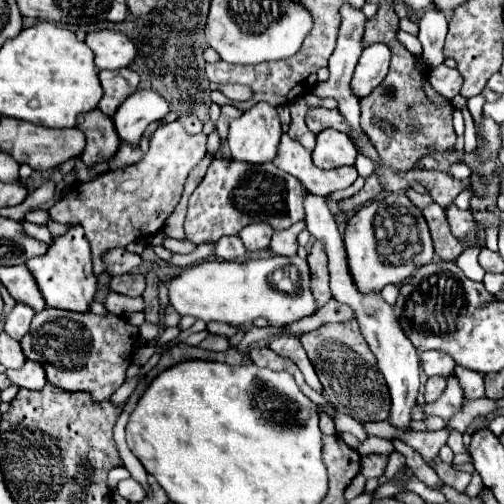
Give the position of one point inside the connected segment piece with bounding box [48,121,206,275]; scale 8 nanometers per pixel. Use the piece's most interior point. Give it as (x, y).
(116, 207)

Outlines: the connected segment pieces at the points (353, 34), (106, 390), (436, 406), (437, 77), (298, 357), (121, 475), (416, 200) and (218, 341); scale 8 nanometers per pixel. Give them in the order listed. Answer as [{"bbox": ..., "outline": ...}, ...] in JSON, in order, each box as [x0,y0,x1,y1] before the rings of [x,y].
[{"bbox":[314,5,366,137],"outline":[[[344,5],[340,9],[340,15],[342,15],[342,25],[340,25],[340,33],[338,33],[338,43],[336,43],[336,49],[334,53],[330,55],[330,63],[328,63],[328,69],[330,69],[330,77],[328,81],[322,81],[314,87],[314,95],[318,97],[330,97],[338,103],[338,111],[342,113],[342,117],[348,121],[350,125],[350,135],[352,137],[360,137],[362,135],[362,127],[360,127],[360,103],[358,103],[358,97],[354,97],[354,91],[350,89],[350,77],[354,73],[354,67],[358,63],[358,57],[360,53],[364,51],[364,29],[366,29],[366,15],[358,9],[352,9],[350,5]]]},{"bbox":[20,307,138,401],"outline":[[[46,307],[42,313],[34,315],[30,331],[24,335],[20,343],[28,359],[40,361],[44,365],[48,383],[64,391],[86,391],[92,395],[94,401],[104,401],[124,383],[124,373],[130,365],[130,353],[136,341],[138,341],[138,327],[130,325],[126,317],[114,313],[94,315],[94,313],[74,313],[74,311]]]},{"bbox":[423,375,464,429],"outline":[[[456,375],[448,377],[448,387],[442,393],[442,397],[434,403],[426,403],[423,410],[432,415],[438,415],[446,421],[446,429],[448,429],[448,421],[462,409],[464,403],[464,393],[462,393],[462,385],[456,379]]]},{"bbox":[428,65,462,99],"outline":[[[438,65],[438,67],[430,69],[428,81],[432,83],[432,87],[440,95],[444,95],[448,99],[458,95],[458,91],[462,87],[462,77],[460,77],[458,69],[452,69],[452,67],[446,67],[446,65]]]},{"bbox":[268,335,322,393],"outline":[[[278,335],[278,337],[272,339],[272,343],[270,343],[268,347],[270,347],[272,351],[276,351],[278,355],[292,359],[292,361],[298,365],[298,369],[302,371],[306,383],[308,383],[314,391],[322,393],[322,385],[320,385],[320,381],[318,381],[318,377],[316,377],[316,373],[314,373],[314,367],[312,367],[312,363],[310,363],[310,359],[306,357],[306,351],[304,351],[304,347],[302,347],[302,343],[300,343],[300,339],[298,339],[296,335]]]},{"bbox":[108,466,130,490],"outline":[[[124,466],[112,468],[108,473],[109,488],[115,490],[119,481],[128,477],[130,477],[130,473]]]},{"bbox":[406,187,432,209],"outline":[[[412,187],[406,189],[406,197],[410,197],[410,201],[412,201],[416,207],[420,207],[420,209],[424,209],[426,205],[432,203],[432,197],[430,197],[430,195],[420,195],[420,193],[416,193]]]},{"bbox":[200,335,230,351],"outline":[[[208,335],[202,343],[200,343],[202,349],[212,349],[212,351],[226,351],[230,347],[228,343],[228,337],[226,335]]]}]

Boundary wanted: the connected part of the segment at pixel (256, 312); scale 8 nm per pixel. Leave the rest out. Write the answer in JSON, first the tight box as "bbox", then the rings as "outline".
{"bbox":[166,255,316,327],"outline":[[[298,255],[248,261],[202,261],[184,267],[174,279],[166,281],[166,287],[170,305],[180,315],[192,315],[204,323],[224,321],[238,327],[256,317],[266,317],[270,325],[282,327],[316,311],[310,295],[310,271]]]}

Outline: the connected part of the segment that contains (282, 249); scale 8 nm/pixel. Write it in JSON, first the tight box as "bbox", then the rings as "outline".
{"bbox":[270,221,306,255],"outline":[[[298,221],[294,223],[290,229],[278,233],[272,237],[272,245],[270,245],[270,251],[278,253],[278,255],[296,255],[296,249],[298,249],[298,243],[296,243],[296,237],[300,231],[306,229],[306,221]]]}

